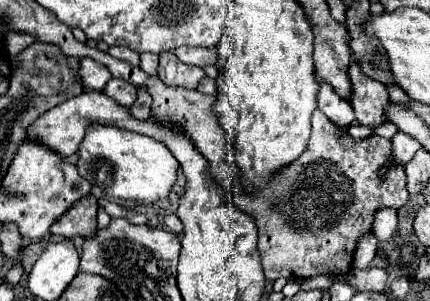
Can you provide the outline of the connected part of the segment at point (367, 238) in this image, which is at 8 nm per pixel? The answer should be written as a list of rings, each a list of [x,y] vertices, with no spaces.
[[[372,232],[362,234],[362,238],[356,242],[356,252],[354,252],[354,266],[368,270],[370,262],[376,254],[376,246],[378,246],[378,238]]]

